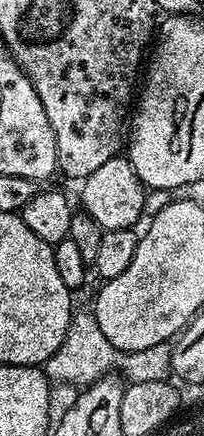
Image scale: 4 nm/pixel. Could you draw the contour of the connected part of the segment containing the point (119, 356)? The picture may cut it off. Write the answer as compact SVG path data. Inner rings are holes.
M93 313L74 314L70 327L64 336L64 344L44 363L47 378L51 383L75 382L78 388L85 388L91 382L100 381L106 375L117 372L127 383L132 382L165 382L171 377L171 347L161 342L152 348L143 350L117 350L110 342L109 334L103 332Z

